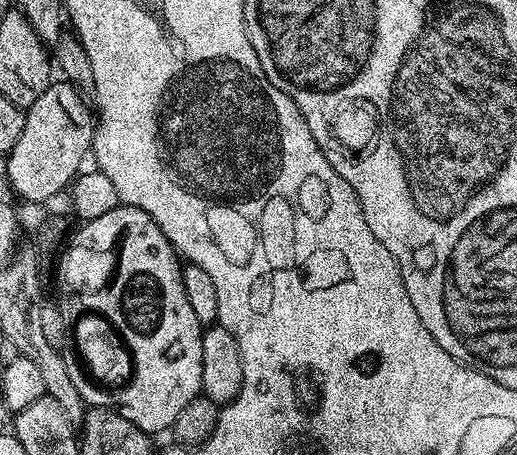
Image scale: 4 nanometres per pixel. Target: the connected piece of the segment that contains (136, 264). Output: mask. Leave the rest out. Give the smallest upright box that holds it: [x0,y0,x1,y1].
[62,205,202,432]

